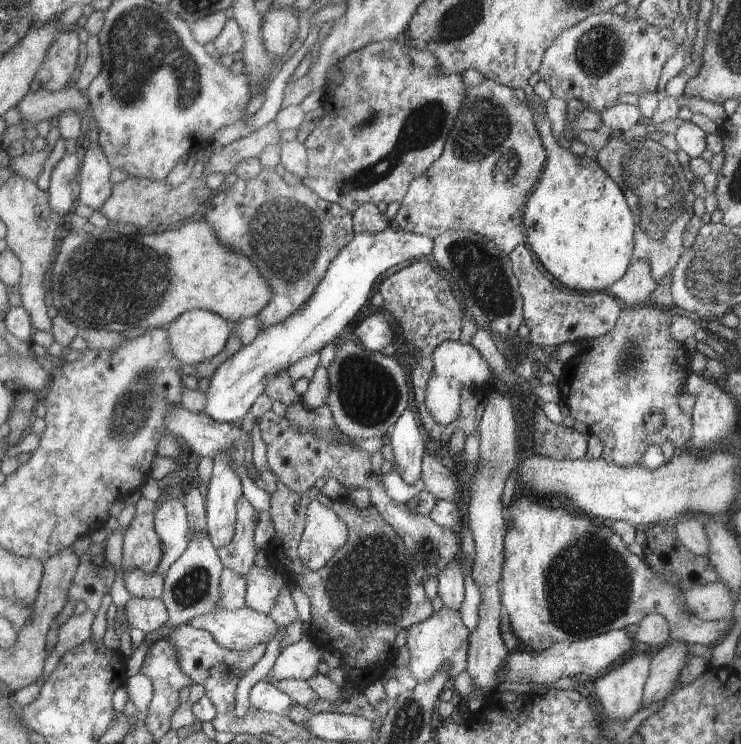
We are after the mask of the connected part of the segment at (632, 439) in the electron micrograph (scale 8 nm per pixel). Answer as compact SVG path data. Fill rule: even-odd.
M651 302L649 304L644 304L642 306L634 306L634 307L628 307L626 306L622 312L622 316L619 317L618 324L615 326L614 329L611 330L610 333L604 334L602 337L598 337L594 339L593 343L590 343L588 347L586 348L581 348L578 353L576 353L575 356L573 356L570 360L568 360L566 363L563 364L563 373L561 374L560 378L557 380L557 385L560 391L560 396L561 396L561 403L566 404L570 407L570 414L574 420L578 422L584 423L588 428L590 428L590 433L598 436L600 438L600 442L602 442L604 448L603 448L603 453L602 453L602 458L606 459L608 462L614 462L615 464L618 464L618 466L636 466L640 464L640 461L643 460L644 453L646 453L646 448L648 448L648 440L650 440L650 436L648 436L648 432L644 430L644 418L648 416L648 414L654 414L654 412L664 412L664 426L660 428L660 432L654 432L654 438L658 436L657 438L657 443L652 443L652 444L659 444L662 446L664 442L671 441L674 446L676 447L677 451L681 450L686 450L686 446L684 446L684 442L689 442L691 440L690 438L690 432L692 432L692 422L690 422L690 416L688 414L684 414L682 410L680 410L680 406L678 406L678 394L680 394L680 390L682 390L682 384L684 384L684 381L687 380L687 374L689 373L689 366L688 366L688 358L686 358L686 352L682 350L682 346L670 336L670 320L672 320L672 316L668 314L668 312L664 312L664 308L660 308L660 306L654 306Z

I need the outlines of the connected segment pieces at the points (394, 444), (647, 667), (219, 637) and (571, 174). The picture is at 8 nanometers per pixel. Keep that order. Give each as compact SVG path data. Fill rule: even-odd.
M406 409L394 423L389 445L396 458L393 470L396 470L408 485L414 486L421 479L426 443L427 438L416 410Z
M639 648L636 652L626 658L620 666L613 667L608 674L601 675L595 679L594 692L600 701L603 718L610 718L610 723L617 720L628 720L634 714L640 714L644 710L644 689L647 688L647 678L651 674L651 662L654 651Z
M247 607L233 611L217 608L211 613L193 618L189 624L211 632L220 646L237 651L272 642L278 628L269 615Z
M548 117L540 120L550 156L524 210L527 245L569 289L606 291L630 268L636 230L634 214L611 175L596 160L572 153L567 144L554 136L550 126Z

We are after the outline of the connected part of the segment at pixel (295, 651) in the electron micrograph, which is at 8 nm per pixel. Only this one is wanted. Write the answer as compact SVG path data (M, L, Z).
M308 636L281 650L269 672L275 682L284 679L310 680L318 674L318 663L323 660L324 648L312 642Z

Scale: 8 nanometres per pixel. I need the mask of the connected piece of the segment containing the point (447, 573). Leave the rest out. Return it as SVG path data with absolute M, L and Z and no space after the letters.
M460 559L456 562L448 564L440 576L438 576L438 598L442 600L443 606L452 608L452 610L459 611L464 602L465 588L464 588L464 570Z

